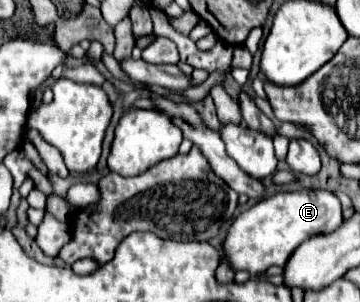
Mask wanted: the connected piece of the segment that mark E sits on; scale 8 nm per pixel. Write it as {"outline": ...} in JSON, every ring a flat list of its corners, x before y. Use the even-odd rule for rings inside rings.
{"outline":[[297,190,277,192,259,200,249,210,241,212,229,226,227,238,221,248,221,260,229,264,233,272,249,272,251,276,265,272,269,266,285,266,291,252,303,244,305,238,315,234,335,232,343,224,341,202,327,190]]}

